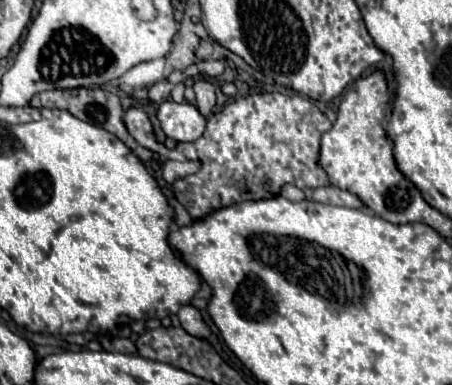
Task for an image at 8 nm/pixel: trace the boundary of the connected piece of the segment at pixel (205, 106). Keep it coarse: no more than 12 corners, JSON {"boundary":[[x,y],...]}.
{"boundary":[[195,81],[197,109],[211,115],[215,107],[215,85]]}

